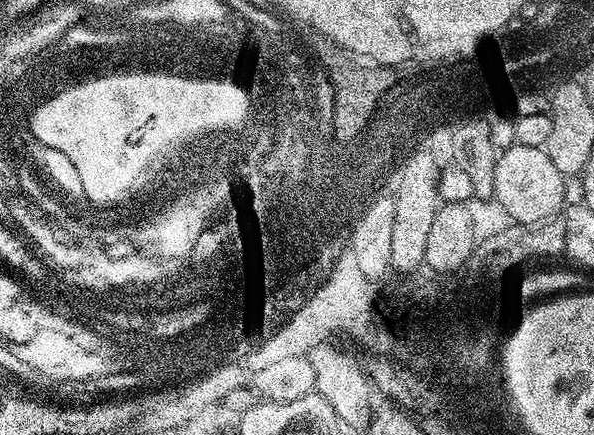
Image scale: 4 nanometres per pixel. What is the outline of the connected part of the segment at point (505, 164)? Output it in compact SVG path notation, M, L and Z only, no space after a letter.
M518 144L510 146L505 151L502 151L495 159L495 192L493 195L494 201L497 203L498 209L500 211L504 210L505 213L508 214L509 217L512 218L512 223L522 224L524 227L529 224L533 224L534 222L546 222L548 218L554 218L556 215L560 213L564 209L564 197L563 197L563 181L565 175L557 170L556 165L549 160L549 156L546 154L543 148L538 146L520 146Z

